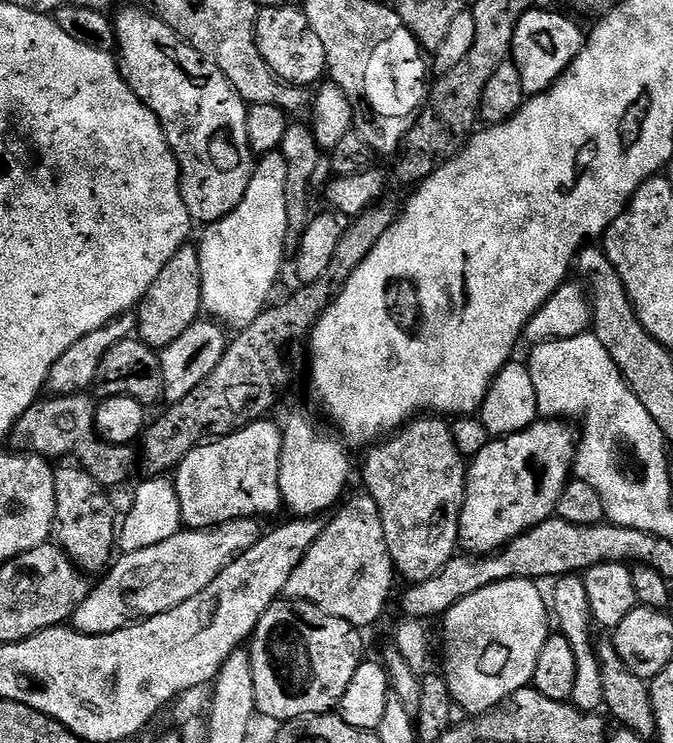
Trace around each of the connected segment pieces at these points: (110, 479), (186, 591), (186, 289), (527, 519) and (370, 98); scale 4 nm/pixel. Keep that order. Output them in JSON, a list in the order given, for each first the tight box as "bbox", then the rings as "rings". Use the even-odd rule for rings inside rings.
[{"bbox":[10,392,138,490],"rings":[[[79,392],[69,396],[49,395],[37,400],[13,426],[10,444],[21,454],[43,456],[49,462],[74,458],[75,463],[84,468],[103,488],[113,490],[119,484],[126,483],[131,478],[132,471],[138,468],[138,452],[135,447],[126,444],[107,444],[96,433],[94,414],[97,401],[90,397],[91,395]]]},{"bbox":[70,518,261,636],"rings":[[[238,518],[219,524],[217,528],[181,530],[174,534],[174,538],[158,542],[158,546],[123,553],[101,579],[105,580],[97,583],[86,602],[78,606],[70,621],[71,627],[82,634],[101,636],[174,610],[174,606],[182,606],[186,598],[202,594],[202,590],[206,590],[206,586],[210,586],[210,582],[214,582],[214,578],[218,578],[230,562],[260,541],[260,524],[261,521],[256,518]]]},{"bbox":[136,246,202,350],"rings":[[[185,246],[162,266],[162,274],[154,278],[154,286],[146,290],[140,300],[136,313],[136,336],[146,346],[163,350],[170,346],[196,320],[202,316],[202,262],[200,249],[196,246]]]},{"bbox":[459,418,578,556],"rings":[[[560,418],[537,419],[536,423],[518,434],[489,439],[484,449],[476,456],[471,457],[470,463],[468,464],[468,481],[464,487],[464,505],[462,506],[462,514],[460,515],[459,547],[463,549],[465,553],[471,554],[472,556],[486,556],[493,552],[499,552],[504,549],[511,540],[521,536],[523,532],[528,532],[534,526],[553,519],[556,507],[558,506],[558,498],[562,498],[562,490],[566,487],[570,477],[573,475],[574,465],[576,463],[578,432],[575,427],[572,429],[568,424],[571,423],[565,422]]]},{"bbox":[362,26,427,120],"rings":[[[401,26],[371,54],[362,76],[366,78],[363,99],[371,110],[386,120],[411,119],[427,101],[426,62],[420,44],[408,28]]]}]

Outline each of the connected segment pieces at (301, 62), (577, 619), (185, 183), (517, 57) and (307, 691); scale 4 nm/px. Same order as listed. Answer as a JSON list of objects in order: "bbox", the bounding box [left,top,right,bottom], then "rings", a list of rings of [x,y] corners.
[{"bbox":[256,7,328,89],"rings":[[[303,7],[260,8],[256,13],[256,45],[266,66],[270,66],[272,73],[288,84],[311,89],[325,79],[328,70],[326,50],[318,34],[314,34]]]},{"bbox":[550,574,604,712],"rings":[[[578,574],[559,577],[555,581],[554,592],[550,594],[550,608],[553,617],[559,621],[559,631],[566,637],[573,647],[574,660],[577,663],[577,671],[574,676],[574,689],[570,702],[576,709],[583,712],[601,711],[604,705],[604,695],[602,694],[602,674],[600,660],[595,652],[596,644],[592,642],[592,611],[586,593],[586,586],[583,577]]]},{"bbox":[114,6,254,225],"rings":[[[143,6],[124,8],[114,16],[116,46],[120,72],[138,98],[158,118],[164,128],[166,142],[176,155],[180,167],[180,193],[186,210],[197,225],[216,224],[230,214],[246,198],[250,186],[254,153],[248,141],[246,122],[249,105],[230,86],[230,82],[198,50],[194,50],[170,26],[166,26]]]},{"bbox":[510,6,585,97],"rings":[[[543,6],[524,12],[522,18],[518,18],[518,26],[514,26],[510,60],[518,66],[525,97],[541,96],[548,92],[556,79],[574,62],[574,58],[578,58],[585,39],[585,29],[580,29],[570,17],[560,12],[547,12]]]},{"bbox":[250,600,365,722],"rings":[[[277,600],[266,614],[262,614],[250,641],[256,711],[283,722],[331,713],[339,705],[342,694],[346,694],[346,686],[350,686],[354,670],[358,670],[365,659],[364,640],[360,636],[363,636],[361,629],[342,618],[326,614],[307,600]]]}]

